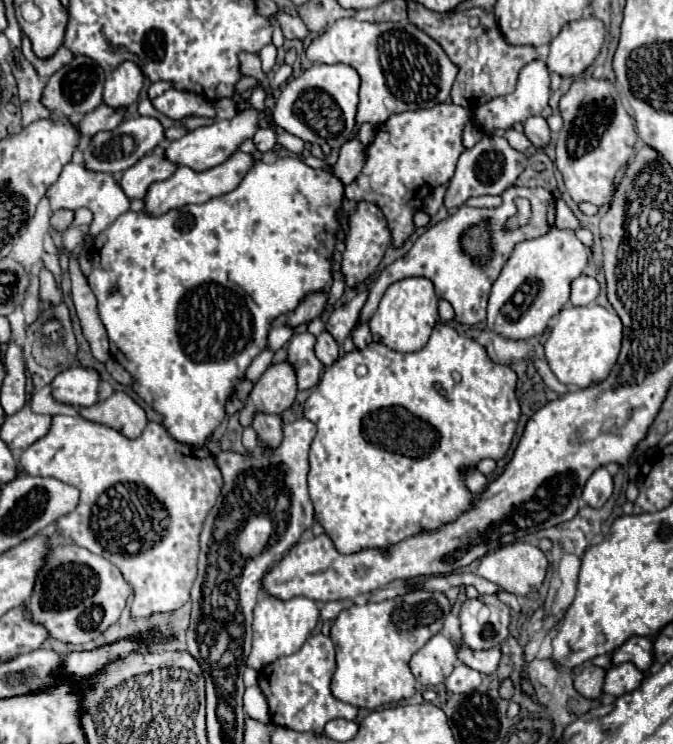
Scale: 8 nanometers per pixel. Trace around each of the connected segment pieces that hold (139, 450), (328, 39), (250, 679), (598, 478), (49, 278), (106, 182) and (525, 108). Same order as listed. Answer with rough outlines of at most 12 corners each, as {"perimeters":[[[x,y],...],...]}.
{"perimeters":[[[53,415],[27,475],[79,489],[57,531],[133,617],[189,601],[223,485],[207,449]],[[339,19],[313,63],[359,73],[355,135],[447,103],[457,75],[407,19]],[[253,669],[245,673],[247,715],[271,721],[267,699],[257,685]],[[605,467],[589,477],[583,501],[599,509],[613,493],[613,479]],[[41,269],[39,299],[51,307],[63,303],[63,291],[49,269]],[[67,163],[49,187],[53,211],[91,209],[99,235],[131,203],[111,173]],[[535,59],[513,93],[473,111],[489,135],[539,115],[549,101],[549,71]]]}

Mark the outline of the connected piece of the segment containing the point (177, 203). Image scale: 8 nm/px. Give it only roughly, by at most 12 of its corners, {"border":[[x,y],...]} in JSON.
{"border":[[237,151],[207,171],[181,165],[149,185],[145,213],[205,203],[233,191],[253,165]]}

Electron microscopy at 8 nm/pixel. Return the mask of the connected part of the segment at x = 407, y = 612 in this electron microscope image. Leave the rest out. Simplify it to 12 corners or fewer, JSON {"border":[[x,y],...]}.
{"border":[[413,591],[343,609],[333,695],[369,711],[415,693],[409,659],[451,603]]}

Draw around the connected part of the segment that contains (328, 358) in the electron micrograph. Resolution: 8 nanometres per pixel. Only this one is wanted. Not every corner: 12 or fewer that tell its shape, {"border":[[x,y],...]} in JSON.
{"border":[[329,331],[317,337],[315,353],[323,365],[337,359],[339,347]]}

